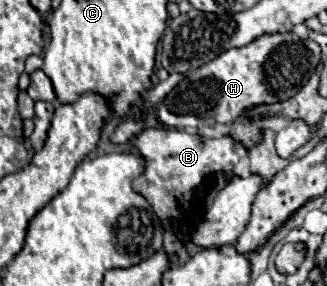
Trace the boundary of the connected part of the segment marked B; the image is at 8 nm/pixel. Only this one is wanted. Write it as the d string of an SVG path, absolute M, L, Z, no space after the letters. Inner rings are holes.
M145 128L135 138L135 150L145 158L147 166L145 172L133 182L133 188L149 200L163 226L169 226L191 212L193 198L207 174L219 170L229 172L247 154L247 148L243 148L231 136L205 138L173 128Z

